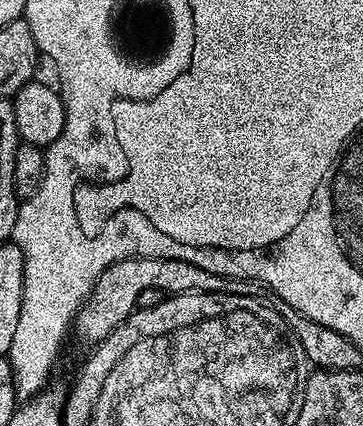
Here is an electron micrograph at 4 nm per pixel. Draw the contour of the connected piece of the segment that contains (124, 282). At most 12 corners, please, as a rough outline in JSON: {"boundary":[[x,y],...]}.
{"boundary":[[128,257],[96,280],[75,332],[99,343],[161,294],[230,293],[237,277],[178,259]]}

